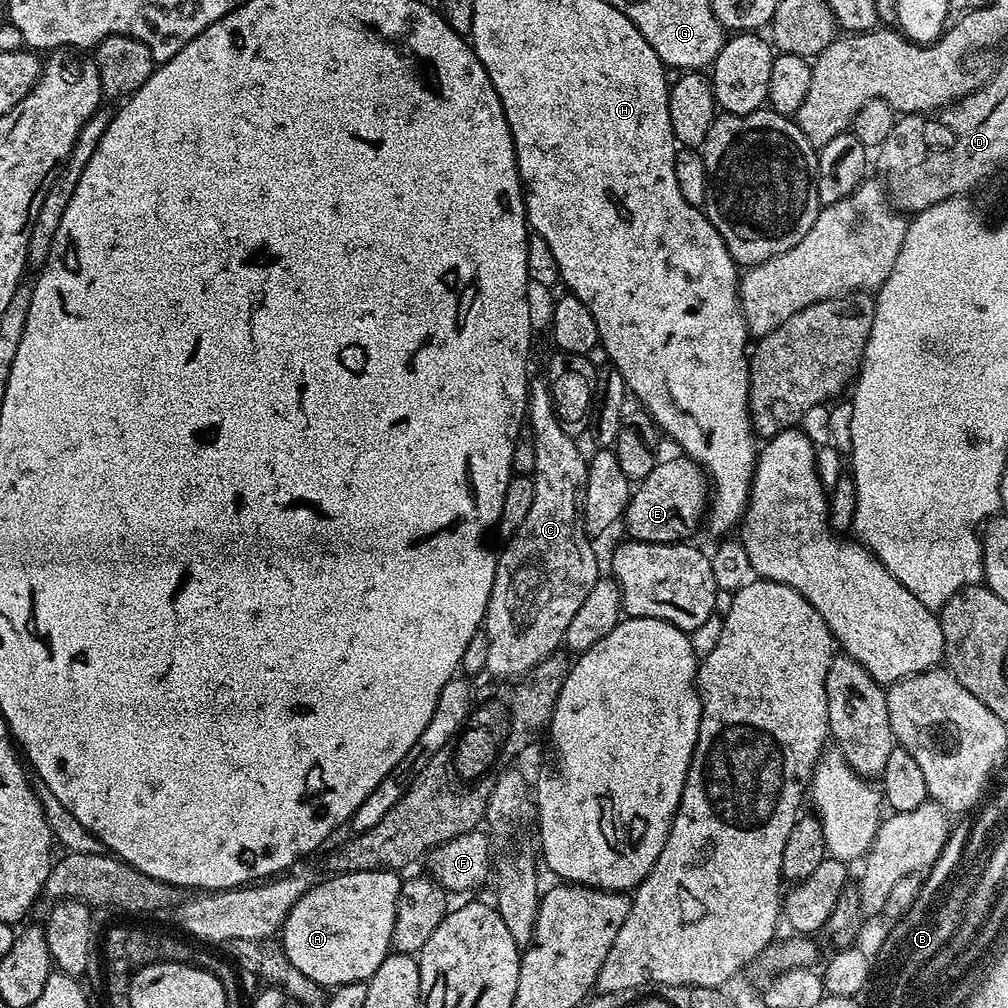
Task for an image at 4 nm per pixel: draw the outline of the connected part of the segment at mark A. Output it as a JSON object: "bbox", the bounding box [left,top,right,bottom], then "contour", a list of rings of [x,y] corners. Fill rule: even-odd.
{"bbox":[282,870,402,990],"contour":[[[392,870],[341,872],[313,883],[284,919],[282,947],[294,970],[328,990],[369,980],[393,947],[402,883],[396,876]]]}

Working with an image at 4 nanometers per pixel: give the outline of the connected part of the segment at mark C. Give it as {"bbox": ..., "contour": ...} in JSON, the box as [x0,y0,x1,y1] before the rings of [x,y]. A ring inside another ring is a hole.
{"bbox":[482,375,602,682],"contour":[[[543,375],[531,377],[528,386],[527,427],[531,428],[534,438],[534,503],[526,513],[522,526],[507,541],[504,549],[499,549],[496,557],[494,586],[490,590],[490,602],[484,615],[482,634],[488,640],[486,662],[487,675],[497,676],[500,682],[515,682],[527,676],[538,662],[545,660],[564,644],[564,635],[570,626],[570,618],[578,614],[578,606],[586,602],[586,594],[594,590],[594,582],[602,578],[600,564],[596,561],[593,541],[584,531],[584,495],[588,462],[585,453],[580,453],[577,441],[562,426],[556,417],[556,407],[552,405],[552,389]]]}

